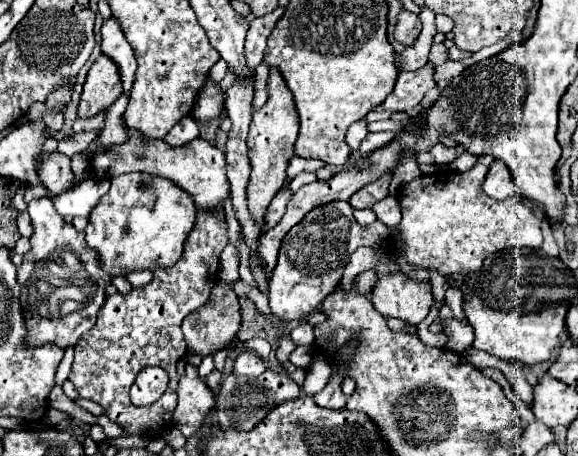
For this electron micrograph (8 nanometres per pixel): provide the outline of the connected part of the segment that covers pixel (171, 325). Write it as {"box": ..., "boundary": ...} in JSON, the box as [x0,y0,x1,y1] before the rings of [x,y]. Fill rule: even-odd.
{"box":[69,210,227,436],"boundary":[[[199,210],[197,222],[185,242],[185,252],[175,266],[153,270],[153,280],[129,294],[107,296],[97,322],[75,346],[75,360],[69,380],[81,398],[89,398],[105,410],[105,416],[119,424],[127,436],[165,434],[173,428],[171,414],[177,406],[177,362],[187,354],[181,322],[187,314],[203,306],[211,288],[219,282],[219,254],[227,246],[227,220],[223,210]],[[143,366],[161,366],[169,374],[165,394],[151,406],[137,408],[129,402],[129,388]]]}

